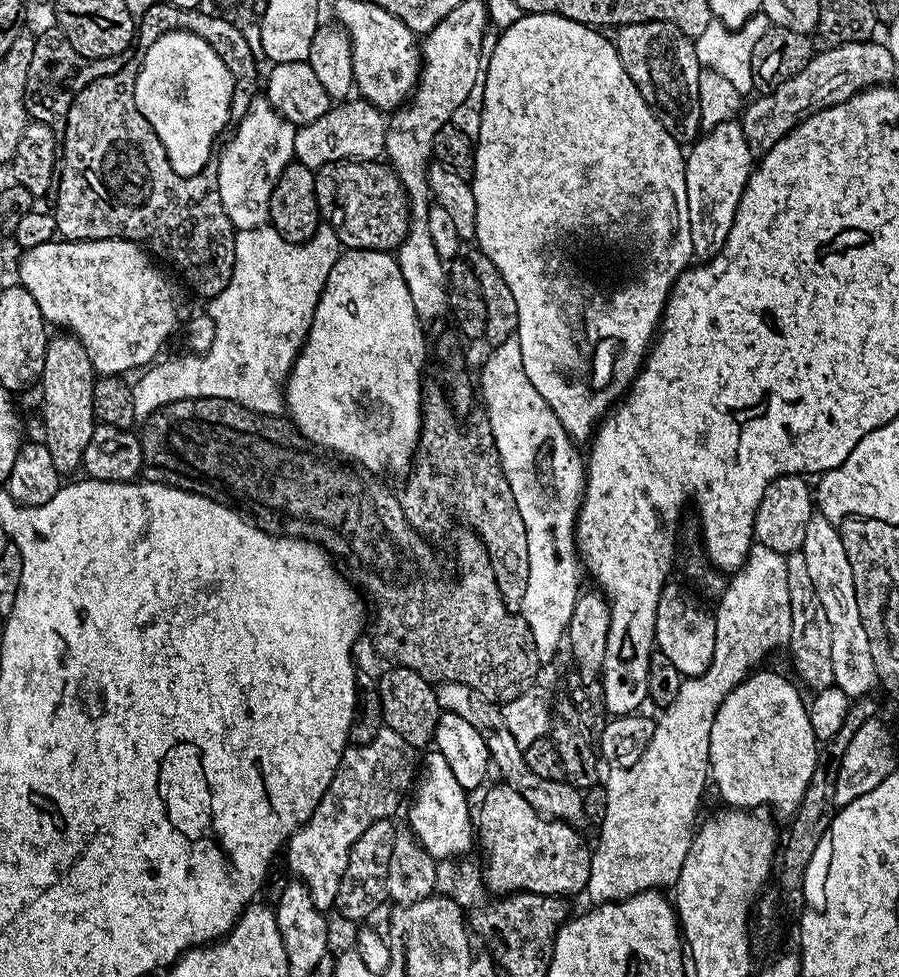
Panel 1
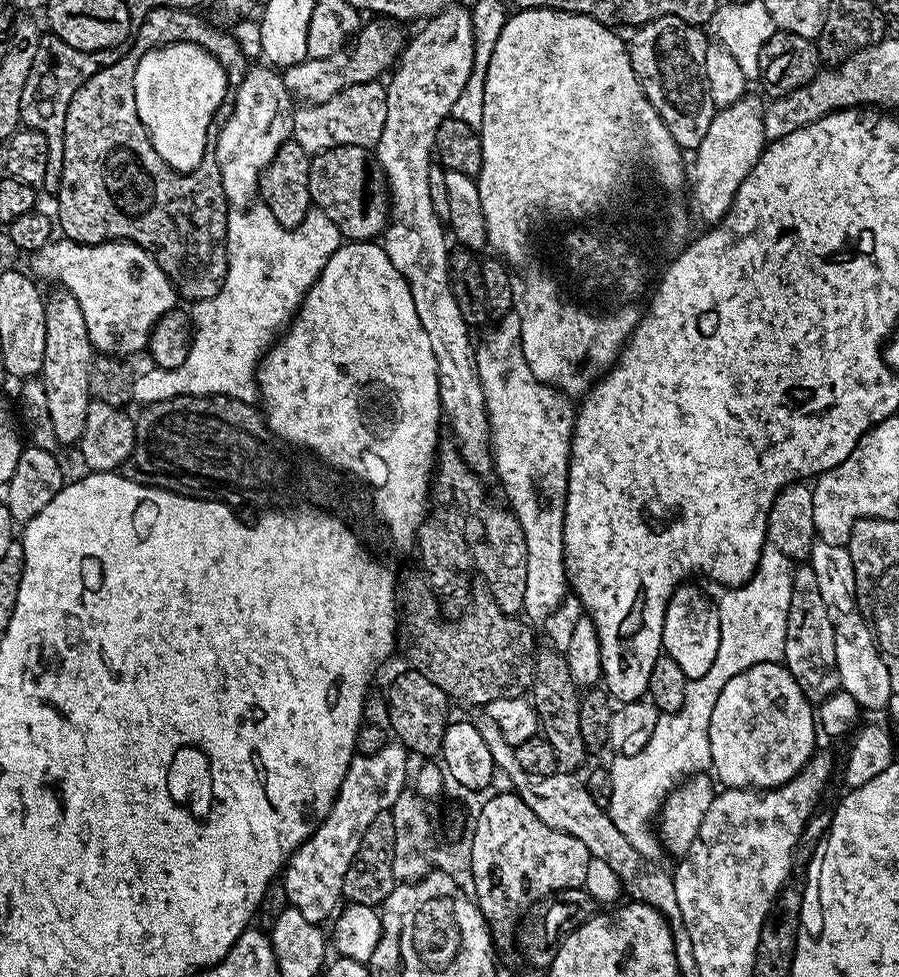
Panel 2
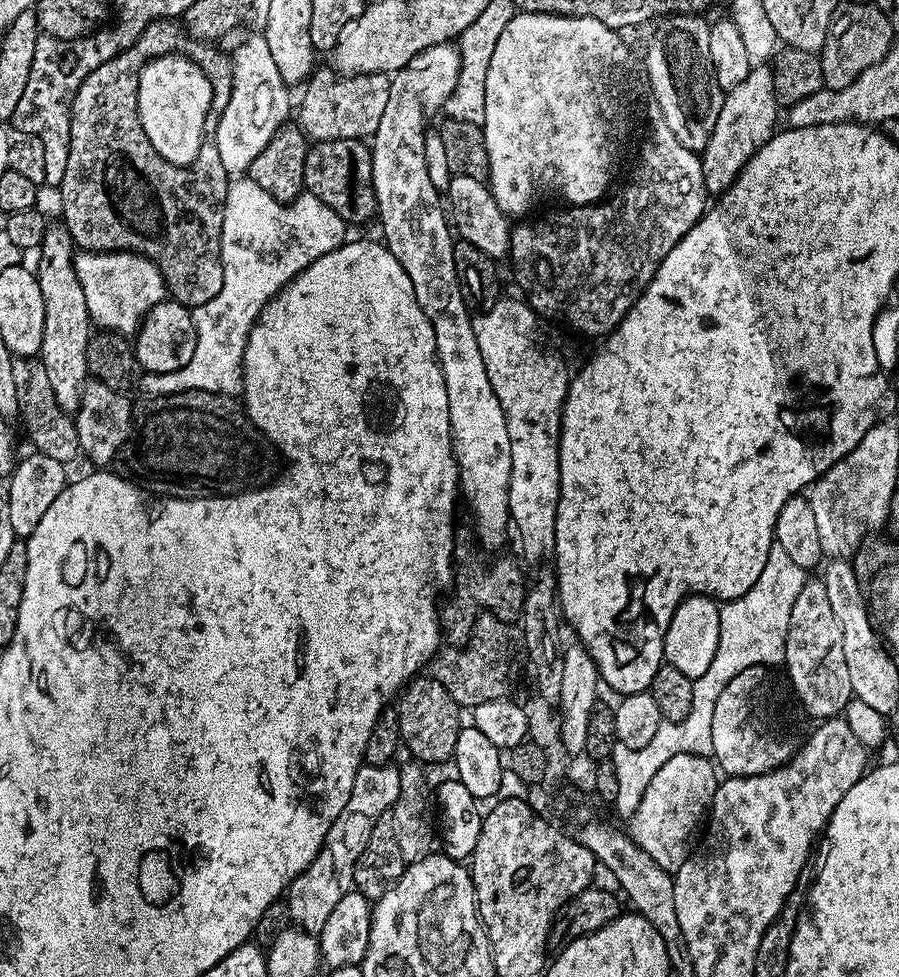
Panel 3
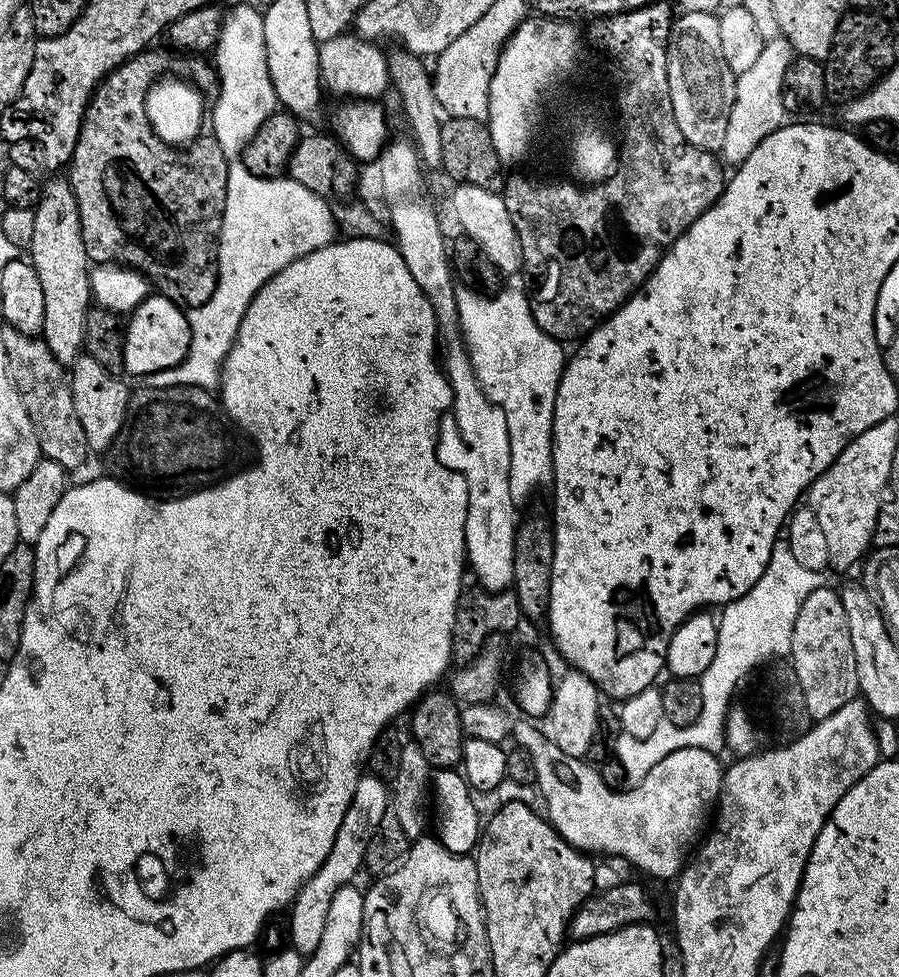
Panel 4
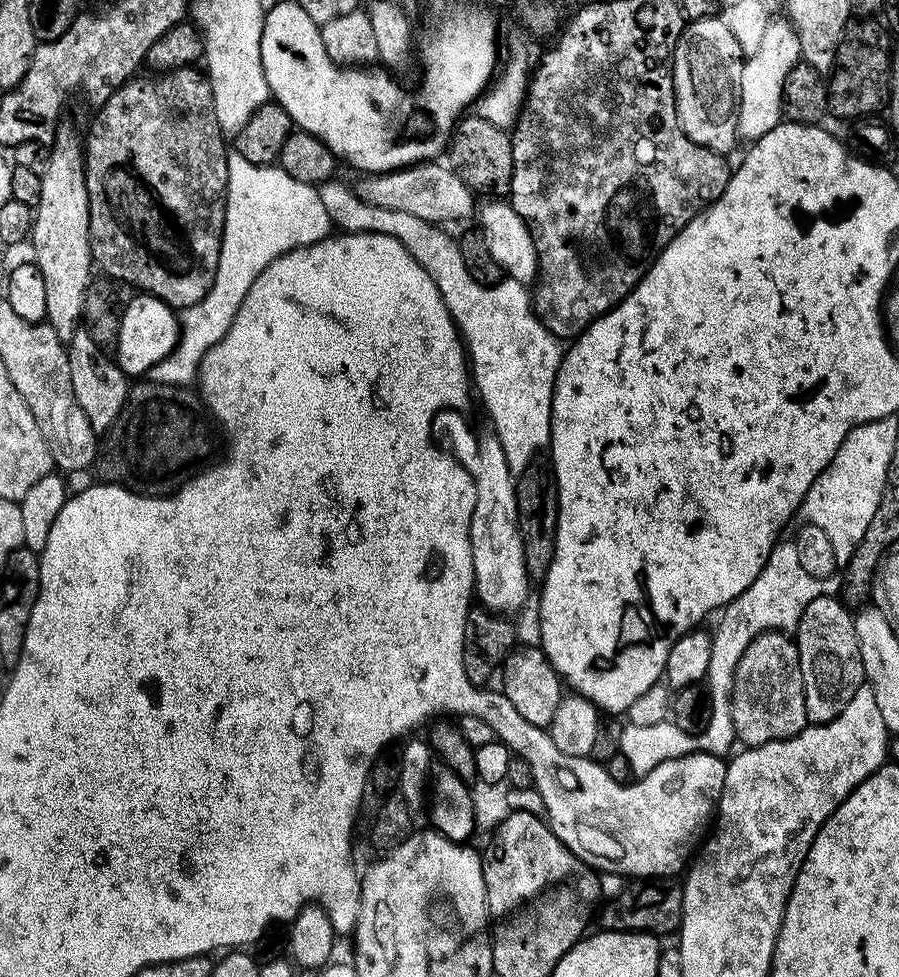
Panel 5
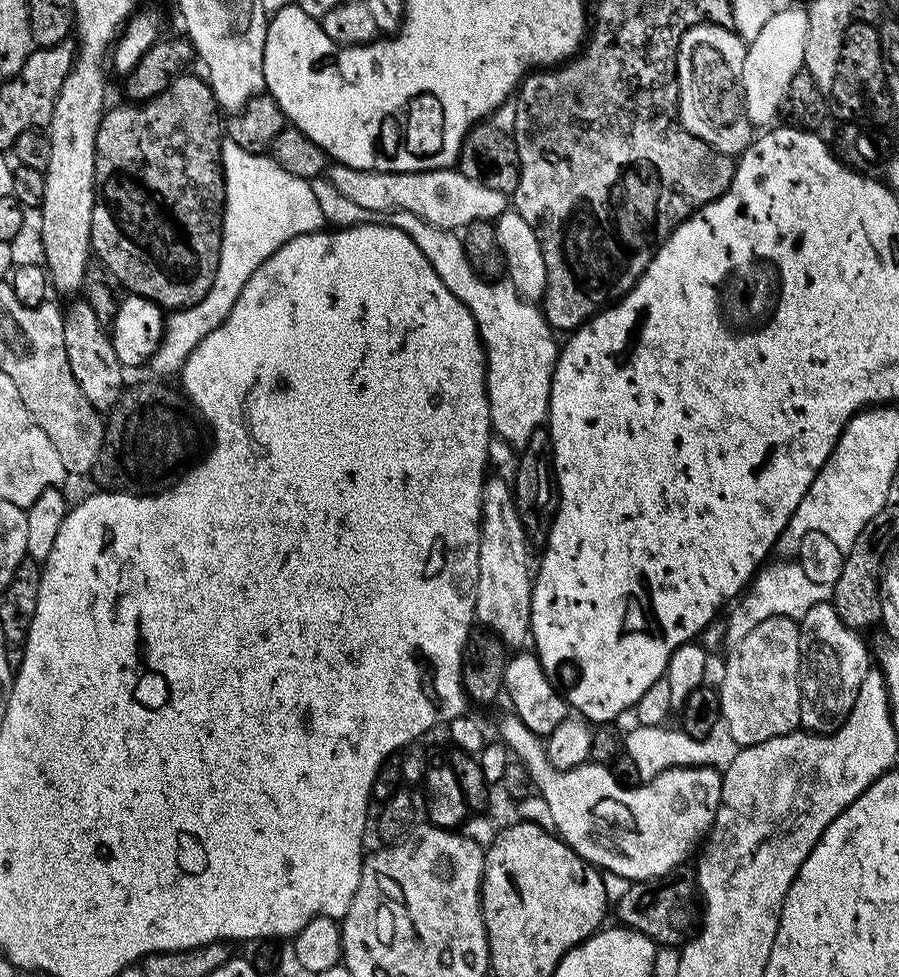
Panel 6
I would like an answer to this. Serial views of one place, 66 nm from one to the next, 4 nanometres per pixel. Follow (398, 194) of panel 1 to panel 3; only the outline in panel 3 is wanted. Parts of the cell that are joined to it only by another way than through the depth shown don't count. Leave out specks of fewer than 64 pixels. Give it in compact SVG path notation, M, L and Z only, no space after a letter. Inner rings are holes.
M322 140L313 143L306 154L306 162L304 166L304 187L307 195L316 195L326 204L326 206L330 206L331 210L336 211L348 226L354 226L354 224L364 224L368 219L373 219L373 217L376 216L376 195L374 194L374 186L372 185L371 147L369 147L364 140Z

